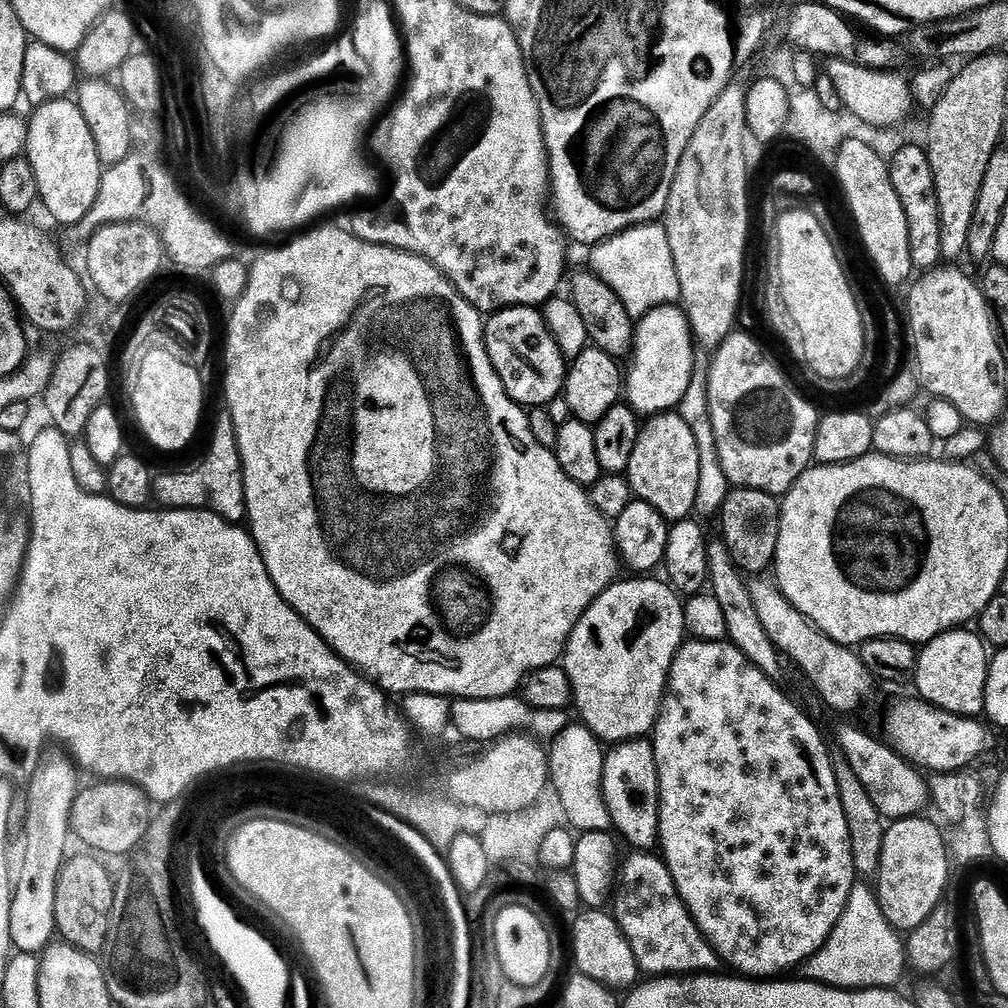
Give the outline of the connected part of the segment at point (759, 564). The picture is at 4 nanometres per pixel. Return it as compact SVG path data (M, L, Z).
M733 487L723 506L718 511L720 518L720 528L724 531L722 543L728 548L732 560L737 568L744 574L764 574L764 572L773 567L776 563L776 551L778 550L778 538L780 537L780 527L782 526L782 504L775 496L771 496L768 492L762 490L754 490L753 488Z

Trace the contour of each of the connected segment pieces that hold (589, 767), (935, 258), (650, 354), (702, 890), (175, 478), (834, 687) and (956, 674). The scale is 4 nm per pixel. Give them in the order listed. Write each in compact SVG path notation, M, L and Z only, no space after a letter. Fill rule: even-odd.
M580 722L570 723L568 728L551 741L548 752L550 784L553 789L556 787L556 796L560 799L565 814L568 815L567 823L577 833L608 832L612 828L610 810L606 806L602 786L605 755L605 745Z
M908 144L896 152L896 157L891 157L890 171L892 185L898 190L898 198L902 202L902 210L906 210L906 222L910 230L910 248L912 250L912 262L917 269L931 270L941 263L940 256L945 255L944 250L944 226L940 221L940 199L936 196L936 182L931 160L928 157L927 147L916 144Z
M676 306L655 308L639 321L638 329L635 331L634 355L636 354L636 357L632 360L632 369L627 369L626 372L626 400L637 414L651 418L675 409L682 402L687 388L691 386L694 373L698 368L698 348L695 343L689 346L688 364L680 364L680 360L672 360L672 356L676 356L676 340L672 340L672 336L680 336L680 332L684 332L684 336L694 336L687 315ZM668 368L676 368L676 376L668 376ZM672 380L676 380L676 384L685 384L687 388L672 388L672 392L676 392L676 396L668 396L668 392L664 392L664 388L668 388L668 384L672 384Z
M689 639L678 650L674 662L670 666L668 675L668 691L664 693L664 705L660 708L660 717L656 719L656 727L650 733L654 758L658 766L658 782L660 783L660 839L658 841L659 851L662 859L668 865L670 874L678 886L678 894L682 898L684 905L690 910L696 925L702 930L702 934L710 942L710 946L720 955L721 961L725 965L737 968L739 975L744 978L780 978L791 968L799 969L811 956L823 948L828 941L828 936L834 931L837 922L842 918L847 900L850 898L851 890L858 883L858 873L855 870L854 855L851 854L850 830L847 829L846 815L842 808L842 800L839 798L838 781L835 777L835 766L833 764L833 753L828 753L828 744L824 741L822 733L816 729L816 724L780 689L781 685L777 681L766 678L758 666L754 666L744 655L736 649L731 642L706 642L705 640Z
M224 414L216 424L216 433L212 436L212 445L208 448L208 457L193 472L168 472L165 476L157 475L152 485L152 495L157 505L169 508L198 508L218 513L223 520L240 522L247 517L246 490L244 489L244 467L238 450L238 438L232 425L232 417Z
M752 578L748 580L750 598L754 598L754 606L758 609L758 618L762 618L762 626L766 626L766 634L774 642L774 646L789 661L792 660L804 671L804 676L816 687L821 698L836 712L850 712L858 707L868 696L874 685L874 677L868 667L860 661L859 651L849 645L834 642L822 630L818 630L799 612L782 594L779 584L768 578Z
M953 630L935 636L919 649L914 685L919 699L950 714L980 718L984 716L984 695L990 663L990 648L979 631Z

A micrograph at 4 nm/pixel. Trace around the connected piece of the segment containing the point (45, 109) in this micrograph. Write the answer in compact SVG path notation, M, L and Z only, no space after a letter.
M65 98L63 100L51 100L39 105L36 112L27 121L28 126L28 146L26 149L26 159L30 166L34 166L34 176L38 182L40 191L39 199L42 204L48 207L48 212L60 224L79 225L84 220L86 214L94 206L98 198L100 189L100 178L102 175L102 165L98 158L98 146L94 146L94 134L90 134L90 122L86 120L86 114L80 109L79 103L75 99Z

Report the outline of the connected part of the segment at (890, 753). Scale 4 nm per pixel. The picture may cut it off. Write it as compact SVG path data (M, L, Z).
M848 728L840 736L842 756L848 760L851 770L857 774L862 786L866 788L870 800L880 811L885 821L905 820L920 816L923 808L930 804L929 781L920 776L913 765L909 764L891 744L883 739L875 740L856 728Z

